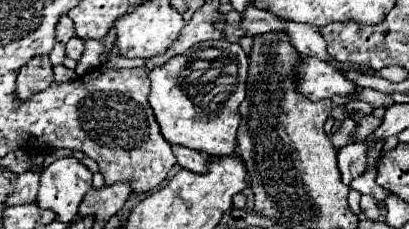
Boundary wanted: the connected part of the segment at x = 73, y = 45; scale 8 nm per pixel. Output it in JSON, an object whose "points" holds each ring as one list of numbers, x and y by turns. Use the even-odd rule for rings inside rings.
{"points":[[76,36,66,44,66,56,70,56,72,60,80,60,84,52,84,40,78,40]]}

